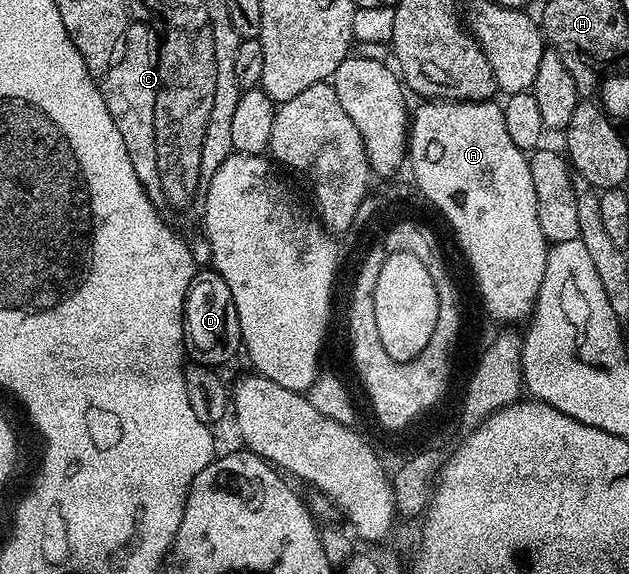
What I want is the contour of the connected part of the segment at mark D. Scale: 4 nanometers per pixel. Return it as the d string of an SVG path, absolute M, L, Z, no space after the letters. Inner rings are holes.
M206 270L190 284L186 304L182 306L184 342L193 362L218 369L221 363L228 362L237 351L243 350L243 341L240 321L236 317L236 305L232 301L232 289L228 289L224 277L220 277L217 271Z

